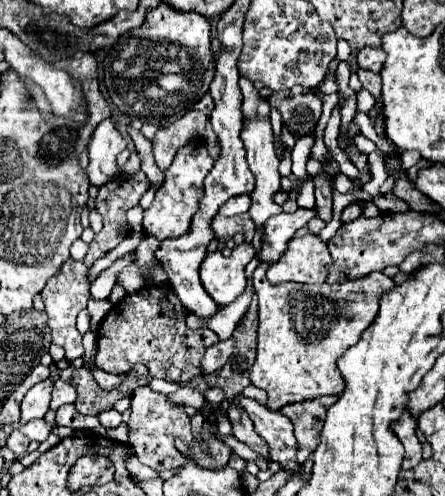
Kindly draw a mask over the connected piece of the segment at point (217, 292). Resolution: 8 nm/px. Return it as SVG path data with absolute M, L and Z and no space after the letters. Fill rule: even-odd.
M244 242L234 246L230 256L222 256L220 250L210 252L200 268L200 278L206 292L214 298L216 304L232 304L246 288L246 264L254 258L256 250L252 244Z

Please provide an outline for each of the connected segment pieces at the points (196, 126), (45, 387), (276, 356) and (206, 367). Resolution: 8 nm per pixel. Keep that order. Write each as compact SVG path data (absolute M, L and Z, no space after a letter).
M190 110L180 120L170 124L168 128L160 128L152 140L154 146L154 158L160 170L168 170L172 164L172 158L176 156L178 148L186 144L186 140L192 140L194 136L202 136L206 128L206 114Z
M48 378L48 380L42 380L42 382L34 384L26 392L26 396L20 404L20 424L26 424L34 418L44 418L44 414L48 412L48 404L50 404L52 384L54 384L54 380Z
M260 264L254 270L254 288L260 302L260 326L258 326L258 350L256 362L248 372L250 384L268 392L268 408L280 410L292 402L304 402L310 398L320 398L328 394L342 394L344 380L338 374L336 360L360 340L360 334L372 324L378 312L378 300L382 292L394 288L394 282L382 272L374 272L370 276L350 280L346 284L282 284L274 288L266 280L268 264Z
M228 338L228 340L222 340L222 342L210 346L202 358L202 368L200 368L202 374L218 372L226 364L226 360L230 358L232 348L234 348L234 338Z

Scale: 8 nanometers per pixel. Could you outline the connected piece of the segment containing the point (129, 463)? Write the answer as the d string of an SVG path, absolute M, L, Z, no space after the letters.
M128 454L128 456L126 456L126 470L128 470L130 478L136 478L136 480L158 478L158 474L156 474L152 468L146 468L144 464L140 464L134 454Z

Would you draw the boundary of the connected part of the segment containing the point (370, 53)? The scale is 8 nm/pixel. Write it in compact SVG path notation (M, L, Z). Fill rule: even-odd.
M362 48L362 52L358 52L358 56L356 56L358 68L370 70L374 74L380 72L384 60L386 60L386 56L384 56L384 52L380 48Z

